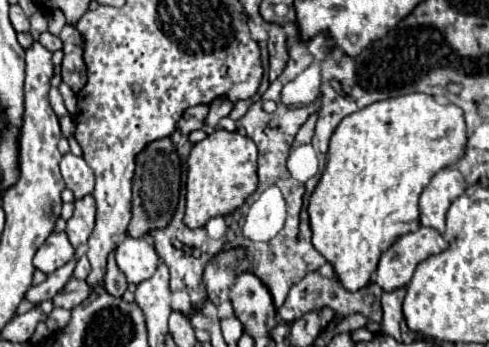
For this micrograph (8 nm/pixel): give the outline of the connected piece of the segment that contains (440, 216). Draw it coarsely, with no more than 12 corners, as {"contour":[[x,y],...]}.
{"contour":[[457,168],[439,170],[421,192],[421,224],[445,232],[445,214],[465,192]]}

